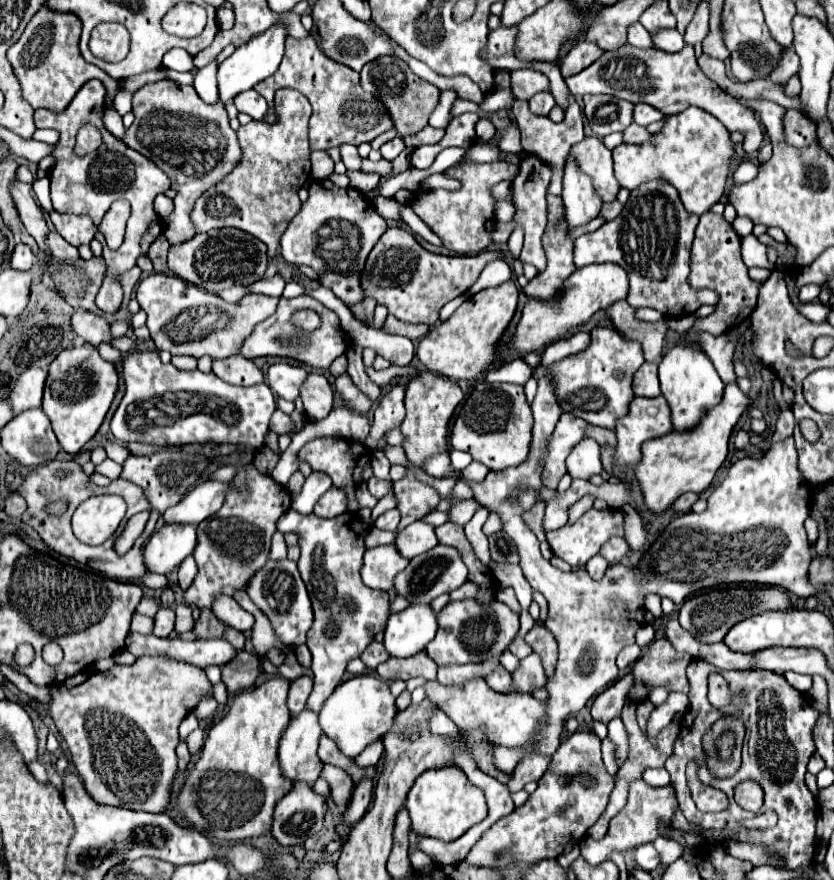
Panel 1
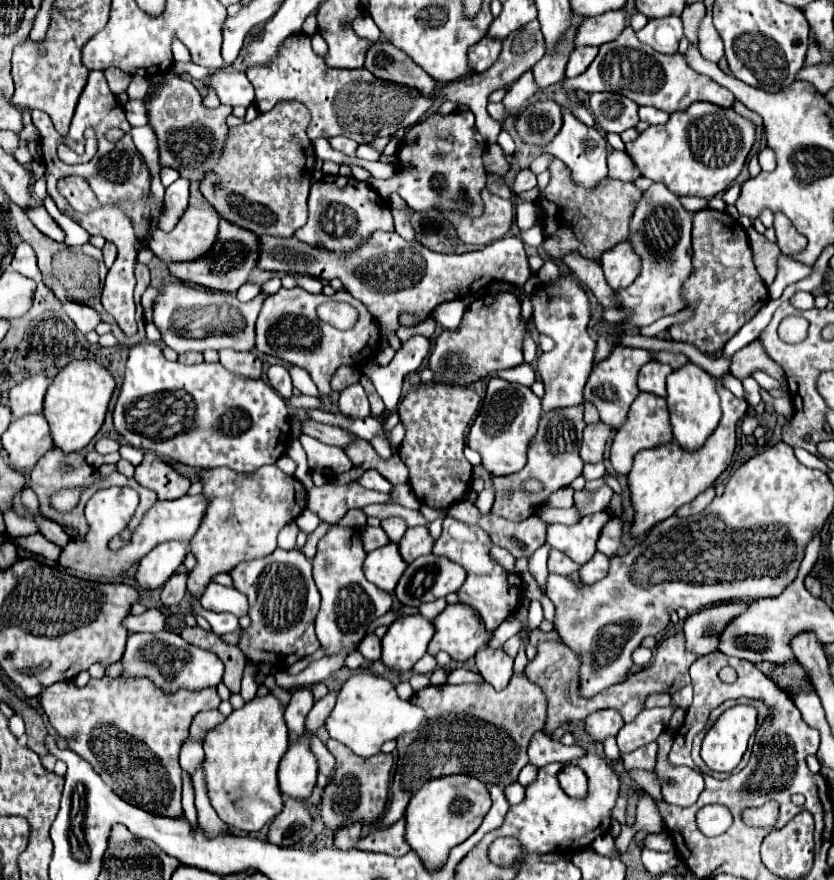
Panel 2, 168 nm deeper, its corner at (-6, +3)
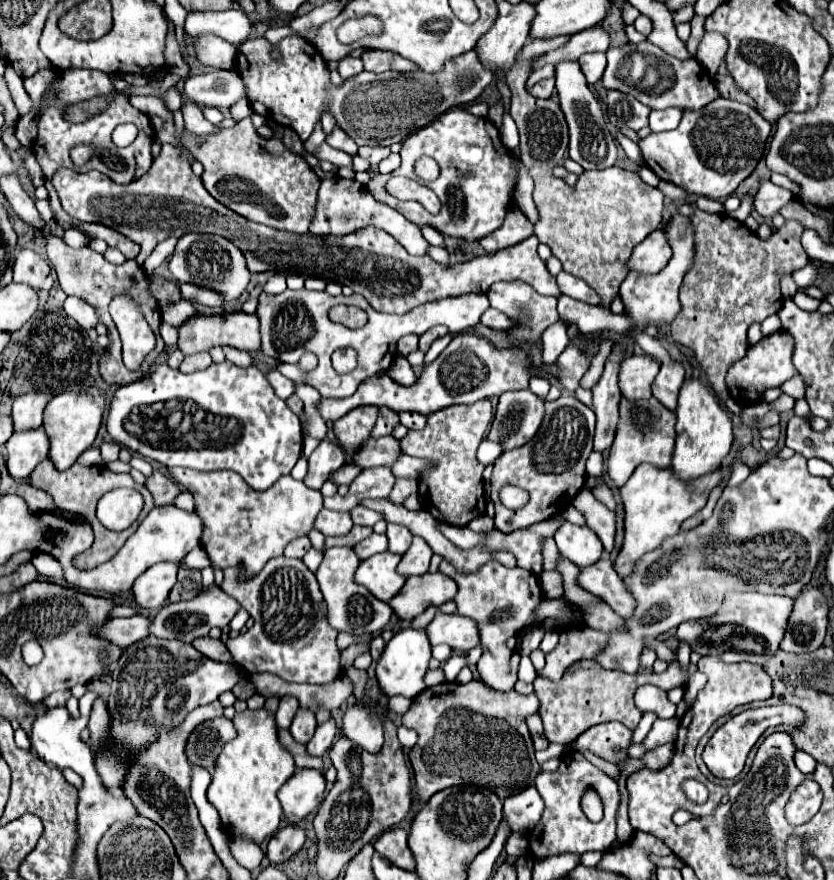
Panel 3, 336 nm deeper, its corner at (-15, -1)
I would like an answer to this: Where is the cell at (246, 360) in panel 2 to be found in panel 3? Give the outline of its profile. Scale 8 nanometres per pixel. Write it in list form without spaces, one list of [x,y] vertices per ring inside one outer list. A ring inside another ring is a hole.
[[[223,347],[225,355],[227,355],[227,361],[235,363],[237,367],[251,367],[253,365],[253,359],[247,351],[239,351],[239,349],[233,349],[233,347]]]

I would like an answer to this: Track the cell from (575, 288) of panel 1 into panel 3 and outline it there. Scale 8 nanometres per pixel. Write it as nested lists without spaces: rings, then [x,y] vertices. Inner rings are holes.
[[[657,229],[633,249],[633,255],[629,257],[627,267],[629,271],[637,271],[643,275],[655,275],[667,265],[669,257],[671,257],[671,247],[663,231]]]

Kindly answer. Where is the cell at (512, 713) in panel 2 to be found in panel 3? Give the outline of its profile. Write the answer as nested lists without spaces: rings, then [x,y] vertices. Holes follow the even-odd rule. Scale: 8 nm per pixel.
[[[471,681],[467,685],[441,683],[425,689],[423,695],[417,695],[409,711],[403,715],[403,725],[417,731],[419,735],[419,741],[409,751],[419,803],[421,805],[427,803],[429,797],[441,789],[463,783],[485,789],[489,787],[499,799],[507,799],[509,795],[515,795],[533,785],[539,773],[539,763],[535,759],[535,749],[525,719],[537,711],[539,711],[539,699],[535,697],[535,693],[531,695],[521,695],[517,691],[503,693],[487,687],[483,681]]]

